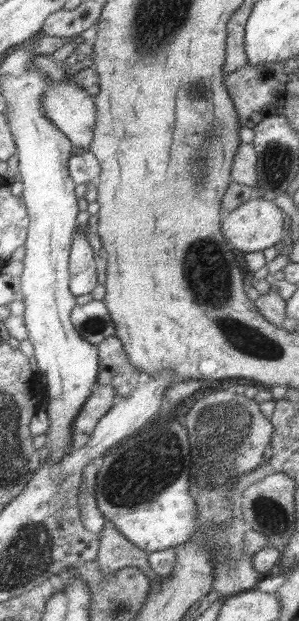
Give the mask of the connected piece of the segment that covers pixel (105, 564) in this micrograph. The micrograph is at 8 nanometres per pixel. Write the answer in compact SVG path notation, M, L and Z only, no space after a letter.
M105 520L99 536L99 549L95 560L98 562L100 574L110 576L124 566L136 567L154 581L159 577L148 566L147 551L139 549L135 544L124 539L124 536Z

